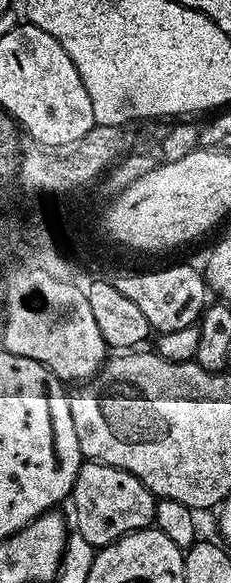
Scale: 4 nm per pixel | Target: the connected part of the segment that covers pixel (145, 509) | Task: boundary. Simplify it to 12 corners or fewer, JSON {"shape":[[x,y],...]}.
{"shape":[[83,461],[76,532],[96,548],[154,526],[132,472]]}

